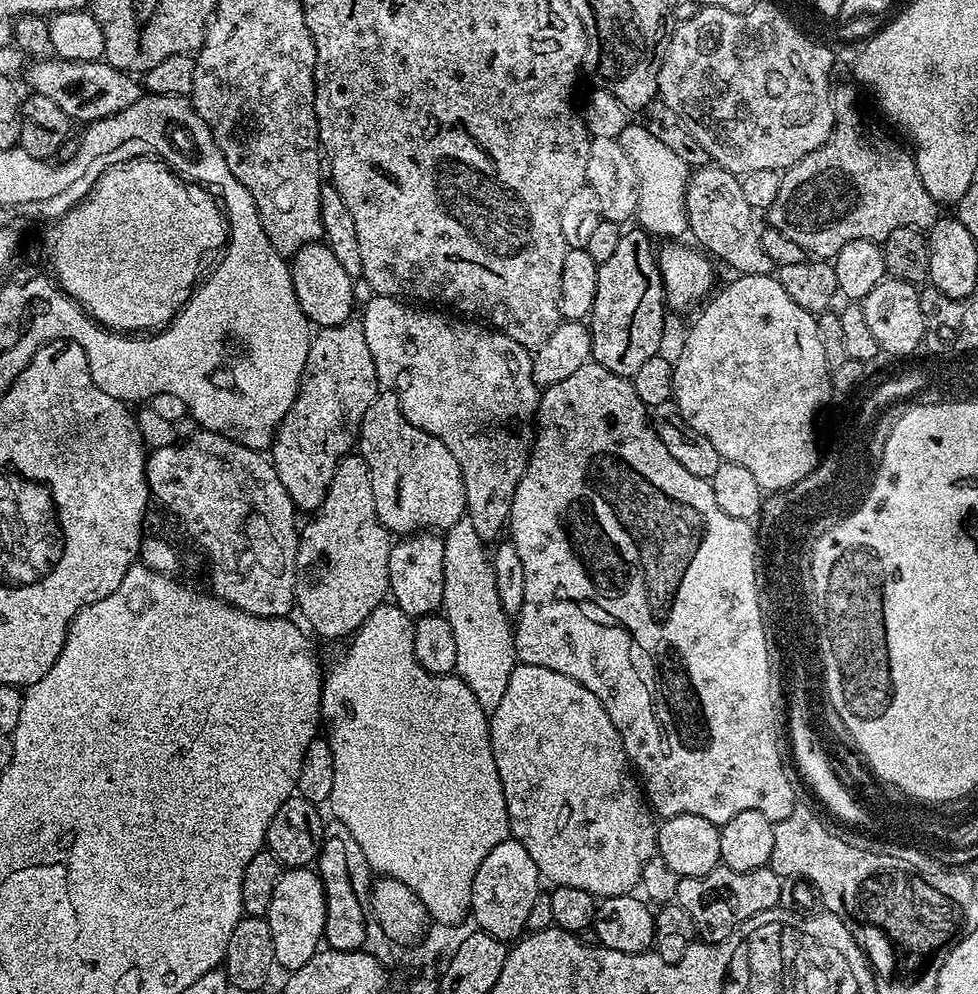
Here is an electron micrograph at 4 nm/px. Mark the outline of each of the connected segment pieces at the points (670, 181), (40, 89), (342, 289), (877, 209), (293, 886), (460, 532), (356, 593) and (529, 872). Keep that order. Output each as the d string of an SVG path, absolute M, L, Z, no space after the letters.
M629 122L620 130L618 137L622 150L634 162L638 170L638 206L635 219L640 220L643 231L659 238L680 238L688 232L688 215L686 214L686 190L690 165L682 162L674 150L668 149L663 142L658 142L654 134L643 124Z
M40 58L28 68L28 84L37 96L51 98L61 110L66 110L69 120L79 122L87 126L96 120L110 118L110 114L118 114L126 110L126 106L134 106L142 95L142 84L135 75L118 70L114 66L104 63L103 59L91 60L90 62L74 62L73 60L62 60L59 58Z
M317 242L302 246L296 255L291 257L292 285L298 298L298 306L302 306L302 314L306 314L309 325L329 328L339 324L347 324L353 319L352 307L356 304L356 292L352 289L354 277L346 274L338 263L338 258L330 254L327 244Z
M837 87L834 92L834 107L836 125L832 127L831 138L783 173L778 198L766 212L767 223L782 230L786 238L798 242L805 253L816 258L835 258L838 250L846 246L846 242L882 242L899 228L931 228L938 219L938 205L934 198L930 198L930 194L926 194L926 186L922 186L913 153L903 143L895 144L878 125L871 124L864 117L854 89Z
M315 867L284 868L278 878L278 886L274 886L274 898L270 898L270 910L266 917L270 926L270 938L274 938L274 958L279 967L284 967L285 973L296 972L314 954L321 951L324 939L324 927L326 926L326 894L322 886L322 878Z
M467 518L454 522L454 526L446 529L442 536L444 542L444 603L442 615L450 622L450 630L454 630L454 643L458 650L458 662L455 675L463 680L470 690L474 690L474 698L478 698L478 706L491 714L498 710L502 702L502 694L506 694L506 686L510 682L510 674L518 663L516 659L516 638L514 624L509 613L505 612L502 602L498 602L498 586L494 586L494 570L492 558L486 542L478 538L478 530L474 530L474 522Z
M349 454L340 459L322 506L309 520L300 532L295 607L308 619L307 627L313 633L351 637L377 606L389 599L390 550L394 543L374 510L370 470L363 456Z
M514 838L498 842L498 846L494 846L494 850L490 850L490 854L486 854L486 858L482 858L482 866L478 866L478 874L474 874L471 919L476 919L475 927L479 931L505 942L515 942L525 935L530 910L533 909L534 900L538 898L541 890L542 877L540 871L538 866L534 866L534 858L530 858L526 846L522 846L522 842L518 842Z

